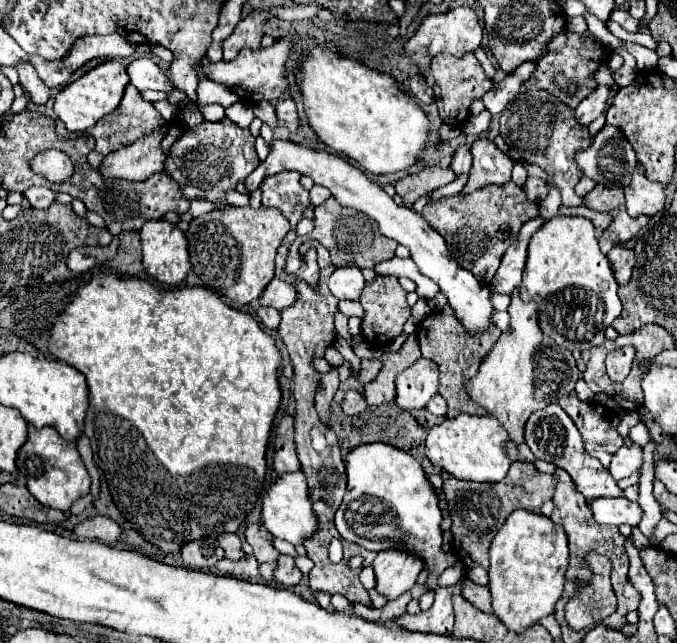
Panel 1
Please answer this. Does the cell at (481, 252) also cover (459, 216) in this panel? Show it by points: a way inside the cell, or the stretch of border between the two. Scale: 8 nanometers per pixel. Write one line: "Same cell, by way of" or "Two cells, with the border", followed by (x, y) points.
Same cell, by way of (476, 234), (465, 213)

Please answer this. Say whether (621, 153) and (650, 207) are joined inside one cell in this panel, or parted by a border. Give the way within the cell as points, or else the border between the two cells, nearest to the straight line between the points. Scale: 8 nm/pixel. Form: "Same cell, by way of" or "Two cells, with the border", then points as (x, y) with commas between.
Two cells, with the border (623, 188), (626, 187), (626, 185), (630, 184), (630, 181), (632, 180), (632, 175), (635, 174), (635, 172), (637, 171), (636, 165), (639, 162)

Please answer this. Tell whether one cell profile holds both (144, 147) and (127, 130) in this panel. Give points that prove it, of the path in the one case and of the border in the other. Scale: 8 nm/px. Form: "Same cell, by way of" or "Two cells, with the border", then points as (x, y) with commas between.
Two cells, with the border (99, 169), (104, 157), (108, 153), (117, 151), (126, 145), (131, 145), (136, 139), (165, 128), (168, 121)

